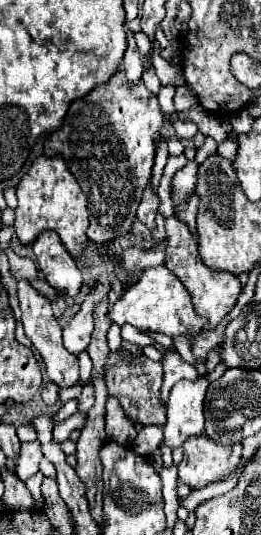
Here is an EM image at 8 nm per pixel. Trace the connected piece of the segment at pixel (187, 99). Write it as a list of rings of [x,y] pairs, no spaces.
[[[177,87],[175,91],[175,111],[185,111],[185,109],[191,109],[193,105],[197,105],[197,95],[187,87]]]

